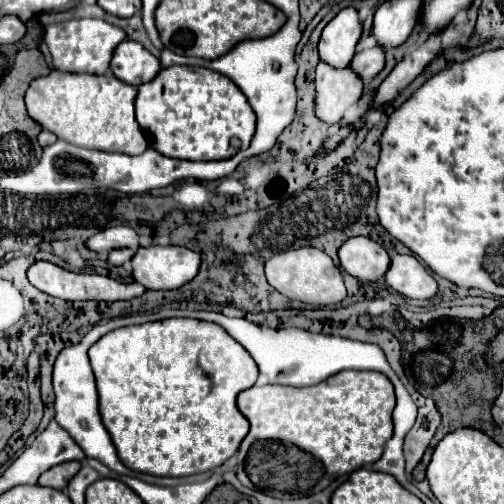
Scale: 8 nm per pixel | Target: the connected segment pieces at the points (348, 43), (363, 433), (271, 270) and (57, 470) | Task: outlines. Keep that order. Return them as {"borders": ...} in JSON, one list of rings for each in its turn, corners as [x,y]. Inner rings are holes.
{"borders":[[[[344,8],[336,18],[328,22],[322,30],[318,52],[324,62],[332,62],[332,66],[348,66],[354,48],[362,36],[362,24],[354,8]]],[[[344,370],[328,380],[308,386],[252,386],[238,394],[238,410],[248,418],[250,432],[238,452],[246,452],[244,472],[258,484],[258,490],[274,498],[304,498],[324,490],[332,480],[370,466],[380,458],[388,438],[392,438],[392,410],[396,406],[394,386],[382,372]]],[[[312,246],[280,252],[272,256],[266,262],[266,278],[268,278],[268,284],[274,286],[286,298],[300,300],[300,302],[313,304],[320,308],[335,306],[347,296],[344,278],[338,266],[332,262],[328,254]]],[[[64,462],[64,464],[58,464],[50,470],[46,470],[38,484],[40,486],[48,486],[48,488],[54,488],[54,490],[64,490],[68,486],[68,482],[76,476],[76,472],[80,472],[82,464],[80,462]]]]}

